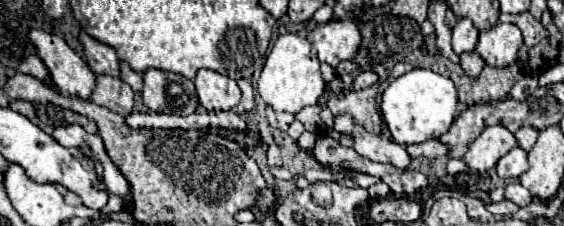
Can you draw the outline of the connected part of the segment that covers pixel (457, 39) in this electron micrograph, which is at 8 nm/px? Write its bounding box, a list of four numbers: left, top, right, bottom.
[452,19,478,53]

